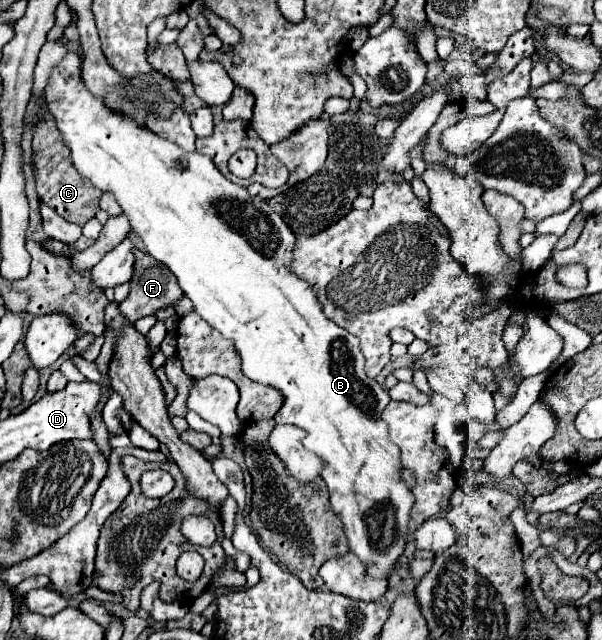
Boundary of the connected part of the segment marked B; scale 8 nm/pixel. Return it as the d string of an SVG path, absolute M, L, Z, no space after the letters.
M69 52L59 66L53 68L51 72L51 78L49 78L49 84L45 86L45 100L47 100L47 106L55 118L55 124L57 128L61 130L67 146L71 148L71 158L73 158L73 164L77 166L77 170L91 180L93 186L97 186L99 190L109 190L115 194L117 202L121 204L123 212L129 216L129 222L131 222L131 228L137 236L141 236L141 240L145 242L145 248L147 252L157 258L161 264L165 264L179 280L179 286L183 288L185 296L193 302L195 306L195 312L209 324L213 326L215 330L219 330L225 338L229 338L235 346L235 350L239 352L241 356L241 368L243 368L243 374L259 384L265 384L265 386L273 386L275 390L281 392L283 396L283 406L281 410L277 412L275 416L275 422L277 424L293 424L301 430L307 432L307 436L301 440L301 444L305 446L305 450L313 452L315 456L321 458L323 462L323 470L321 470L321 478L329 490L329 508L339 516L341 524L343 524L343 530L345 530L345 536L347 536L347 542L349 542L349 550L365 564L367 568L367 574L371 578L389 578L391 572L397 568L397 562L405 550L405 544L407 544L407 534L409 534L409 520L411 520L411 508L413 508L413 494L411 494L411 488L403 482L403 464L401 464L401 450L399 446L395 446L395 442L389 440L389 426L387 422L381 418L383 416L383 410L385 406L389 404L389 394L387 390L371 380L365 372L365 356L359 348L359 338L357 336L349 336L349 332L341 326L337 326L335 322L331 322L325 314L323 314L323 308L321 304L317 302L317 296L315 292L311 290L311 286L301 280L299 276L295 276L295 272L291 270L291 260L293 260L293 244L295 244L295 236L293 232L289 230L289 226L279 218L279 214L273 212L273 208L261 200L261 198L255 198L255 196L249 196L249 192L233 182L229 182L217 168L215 164L211 162L211 158L205 158L203 154L199 152L183 152L179 150L179 146L175 146L173 142L167 142L163 138L159 138L155 132L147 130L147 128L141 128L137 126L131 118L125 118L121 114L115 114L111 112L109 108L103 106L103 102L99 98L95 98L89 90L85 90L85 84L81 82L81 64L79 64L79 58L77 54Z

